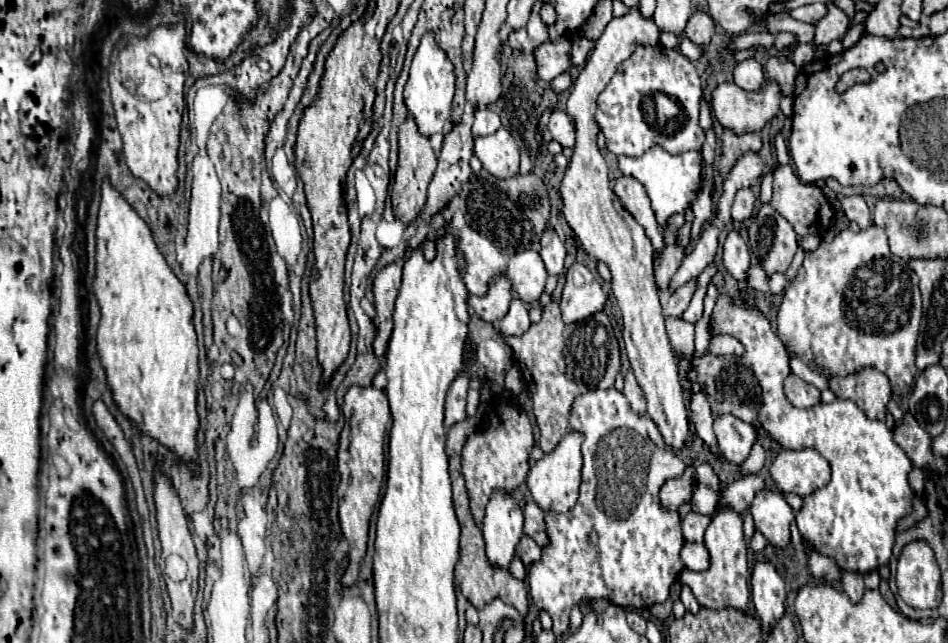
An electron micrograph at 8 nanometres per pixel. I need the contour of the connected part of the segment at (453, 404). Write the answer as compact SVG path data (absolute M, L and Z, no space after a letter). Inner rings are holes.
M458 375L452 383L452 387L448 389L446 395L446 409L444 409L444 425L452 427L460 421L466 419L466 391L468 391L468 377Z

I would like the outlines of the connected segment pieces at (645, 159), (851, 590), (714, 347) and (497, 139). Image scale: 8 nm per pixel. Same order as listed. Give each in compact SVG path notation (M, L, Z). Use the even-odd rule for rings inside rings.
M654 145L640 157L618 157L618 167L622 175L636 177L644 187L652 201L652 209L656 213L658 225L666 227L666 219L674 213L684 213L696 199L702 181L702 155L700 151L686 151L680 155L670 155L664 147Z
M844 571L844 573L842 573L842 589L846 591L846 595L848 595L848 599L850 599L852 603L858 603L860 597L864 595L864 591L866 591L862 573Z
M712 335L708 343L708 351L712 355L744 355L744 345L732 335Z
M500 127L492 135L476 137L474 155L482 161L482 167L498 179L508 179L518 173L518 145L504 127Z

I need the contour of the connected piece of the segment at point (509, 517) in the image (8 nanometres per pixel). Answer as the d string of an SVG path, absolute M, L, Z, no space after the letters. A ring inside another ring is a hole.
M494 491L482 523L486 557L490 565L508 569L510 561L516 557L516 545L524 535L522 521L522 509L518 507L512 493L504 495L500 491Z

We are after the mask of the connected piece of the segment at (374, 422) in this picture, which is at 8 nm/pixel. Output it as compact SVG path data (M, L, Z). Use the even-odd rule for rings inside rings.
M350 387L346 393L346 401L348 397L352 399L352 419L350 419L350 435L352 435L352 443L346 451L338 453L338 471L340 471L340 485L338 485L338 493L340 493L340 509L338 509L338 517L340 517L340 529L344 539L348 541L348 567L344 571L344 577L340 579L340 583L344 587L354 587L358 581L358 573L360 573L360 563L366 555L366 541L368 541L368 521L372 515L372 509L380 497L380 487L382 487L382 477L384 477L384 435L386 435L386 427L390 421L390 413L388 413L388 399L384 397L382 391L374 389L374 387Z

